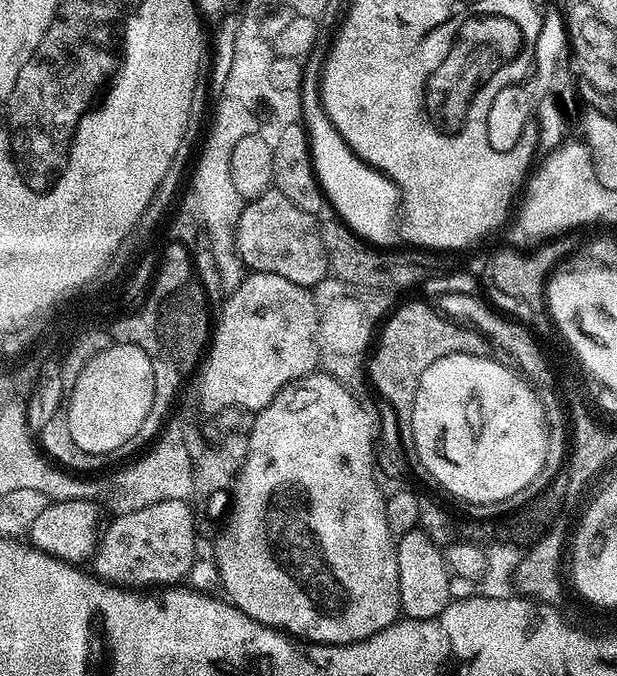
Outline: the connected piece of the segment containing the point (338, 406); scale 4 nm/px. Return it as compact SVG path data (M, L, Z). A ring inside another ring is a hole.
M317 371L311 376L303 376L301 380L297 380L294 384L287 384L284 389L276 395L274 402L270 402L270 406L266 406L261 412L255 413L252 424L252 432L247 433L249 442L249 452L246 454L245 462L240 468L240 473L234 481L234 491L236 490L236 501L232 504L232 513L228 516L228 521L225 522L224 528L219 529L218 535L215 537L215 563L218 574L220 575L220 588L223 595L227 597L232 605L238 610L242 610L250 618L254 618L258 622L262 622L268 628L274 628L278 632L284 633L286 636L291 636L300 642L310 644L353 644L354 642L362 642L366 638L370 638L374 634L378 634L382 630L386 630L386 626L395 624L401 619L402 613L400 610L400 591L398 590L398 558L396 557L396 540L392 535L392 531L386 526L386 510L384 509L385 499L381 496L378 486L375 482L376 472L372 468L372 436L374 429L370 427L368 420L365 419L364 413L358 407L358 399L355 395L351 396L347 392L345 385L334 377L329 376L327 372Z

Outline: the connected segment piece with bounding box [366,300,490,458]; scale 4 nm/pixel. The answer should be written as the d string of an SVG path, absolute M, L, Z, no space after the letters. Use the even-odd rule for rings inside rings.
M412 300L409 304L400 306L401 304L383 321L371 353L372 361L366 364L366 372L368 368L368 376L376 387L375 395L387 404L396 404L397 412L400 412L400 418L404 420L401 427L405 434L404 443L398 448L401 453L412 458L416 454L412 437L414 398L418 394L418 382L422 382L422 374L426 374L426 370L430 370L430 366L434 366L438 358L446 358L450 354L487 356L490 345L482 333L455 320L449 320L447 316L437 312L431 303L423 304L420 300Z

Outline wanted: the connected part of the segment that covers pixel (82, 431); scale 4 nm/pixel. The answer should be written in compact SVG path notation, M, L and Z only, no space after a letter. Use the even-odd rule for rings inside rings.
M113 343L109 348L102 349L97 356L87 357L82 374L78 374L66 396L66 417L75 445L80 450L101 458L107 457L107 452L124 450L126 442L134 438L141 429L154 400L154 369L150 367L150 358L147 357L146 350L138 350L138 346L129 343Z

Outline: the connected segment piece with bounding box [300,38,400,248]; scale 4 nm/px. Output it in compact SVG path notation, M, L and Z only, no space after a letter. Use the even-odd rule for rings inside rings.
M317 39L308 59L303 61L301 92L301 121L308 134L310 159L322 193L337 212L342 223L360 240L376 248L392 248L399 241L400 192L388 176L358 159L349 144L338 134L337 127L326 114L320 97L320 75L324 73L324 60L328 56L329 41Z

